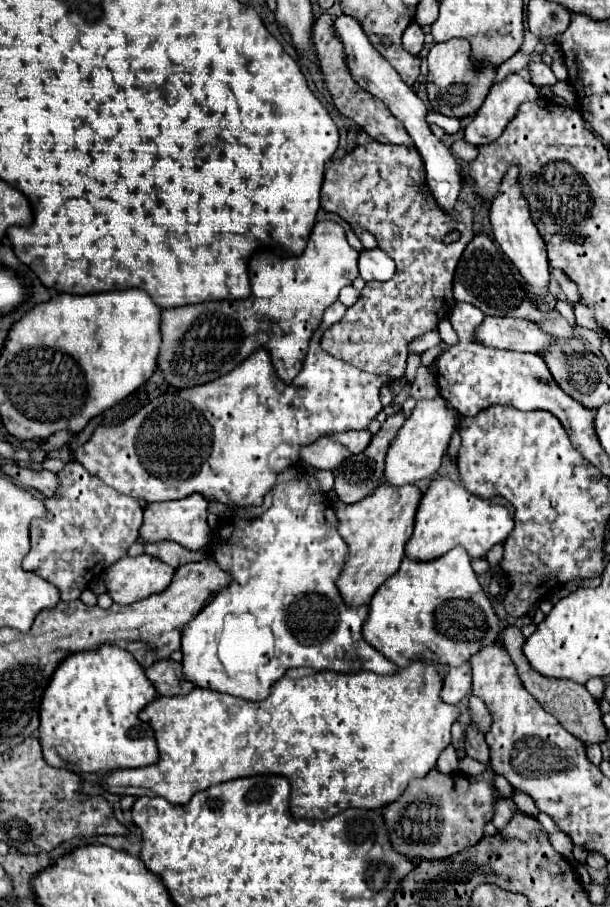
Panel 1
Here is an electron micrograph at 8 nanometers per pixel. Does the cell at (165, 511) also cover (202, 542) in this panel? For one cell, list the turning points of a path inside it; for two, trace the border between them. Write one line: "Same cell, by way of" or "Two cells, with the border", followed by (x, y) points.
Same cell, by way of (188, 539)

